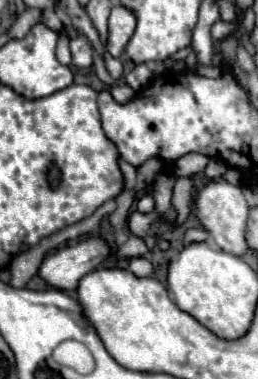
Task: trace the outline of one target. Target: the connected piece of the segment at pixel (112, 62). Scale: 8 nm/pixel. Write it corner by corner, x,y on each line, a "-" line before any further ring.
105,55
105,67
107,67
107,71
113,79
117,79
117,81
123,79
123,65
121,65
119,59
113,59
111,55

